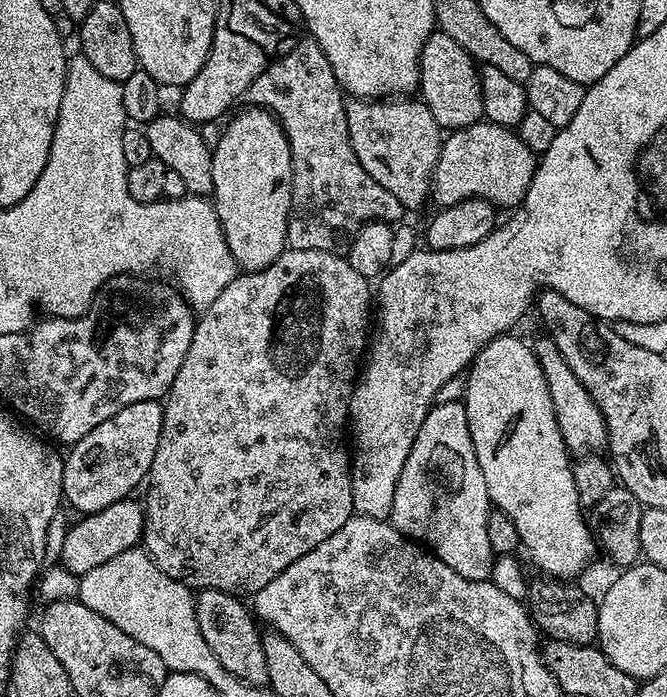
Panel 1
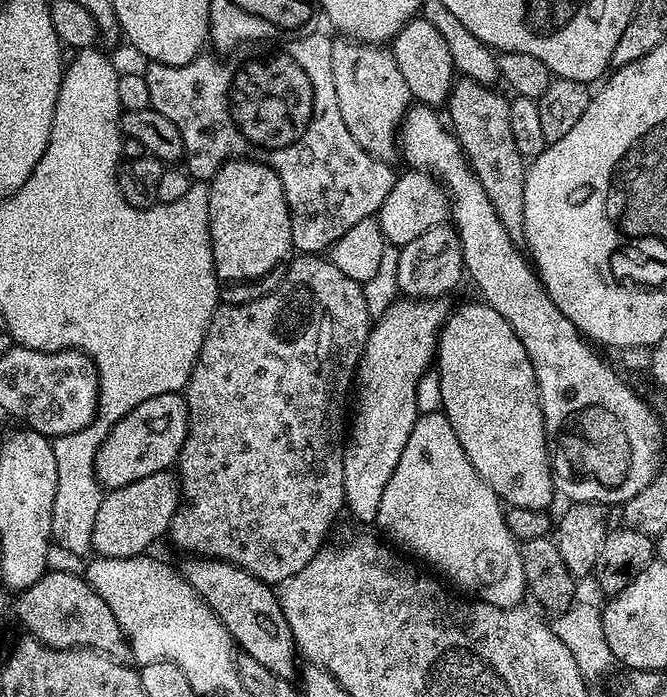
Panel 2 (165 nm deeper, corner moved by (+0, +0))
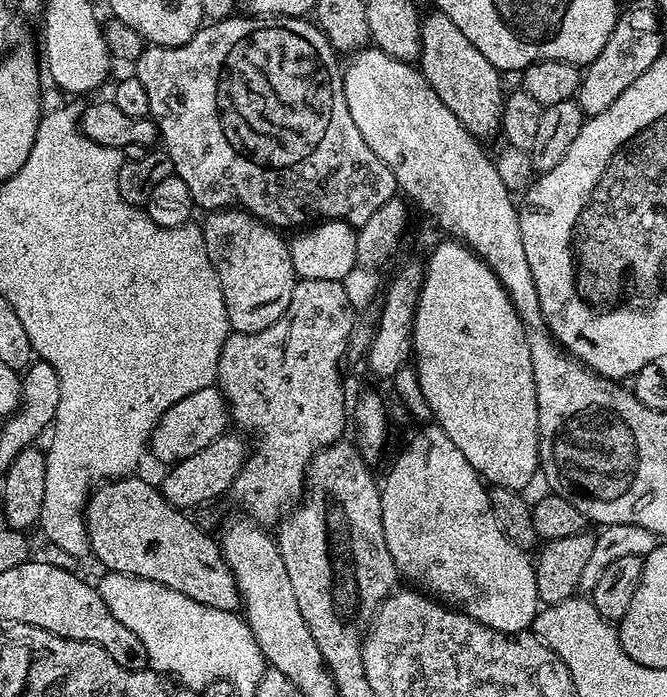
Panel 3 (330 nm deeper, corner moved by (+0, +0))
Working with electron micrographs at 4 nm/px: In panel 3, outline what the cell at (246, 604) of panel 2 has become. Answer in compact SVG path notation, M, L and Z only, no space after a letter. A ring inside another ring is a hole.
M139 475L124 476L121 480L109 480L92 489L88 503L84 505L84 521L88 527L88 537L90 538L90 546L92 547L91 555L100 559L101 569L110 572L121 572L122 574L130 574L138 578L150 578L150 582L162 582L162 586L170 586L170 590L178 590L178 594L186 594L190 598L194 598L194 602L202 602L202 606L214 606L214 610L226 610L227 612L236 612L241 607L242 597L236 579L232 573L231 566L226 562L224 553L220 551L219 543L215 539L212 540L191 520L191 515L185 514L181 509L175 508L170 502L166 502L163 491L159 487L156 488L152 484L147 484L144 480L139 480Z

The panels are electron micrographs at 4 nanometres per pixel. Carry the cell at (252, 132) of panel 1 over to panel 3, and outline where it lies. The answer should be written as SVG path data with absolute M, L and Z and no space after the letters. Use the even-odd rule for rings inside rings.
M237 206L222 208L218 212L208 212L202 220L206 254L214 266L220 279L222 294L226 302L226 314L232 332L257 332L266 330L266 326L274 326L282 314L286 314L286 306L290 306L290 298L294 294L297 282L292 250L287 239L283 240L281 233L271 224L251 216L249 212Z

